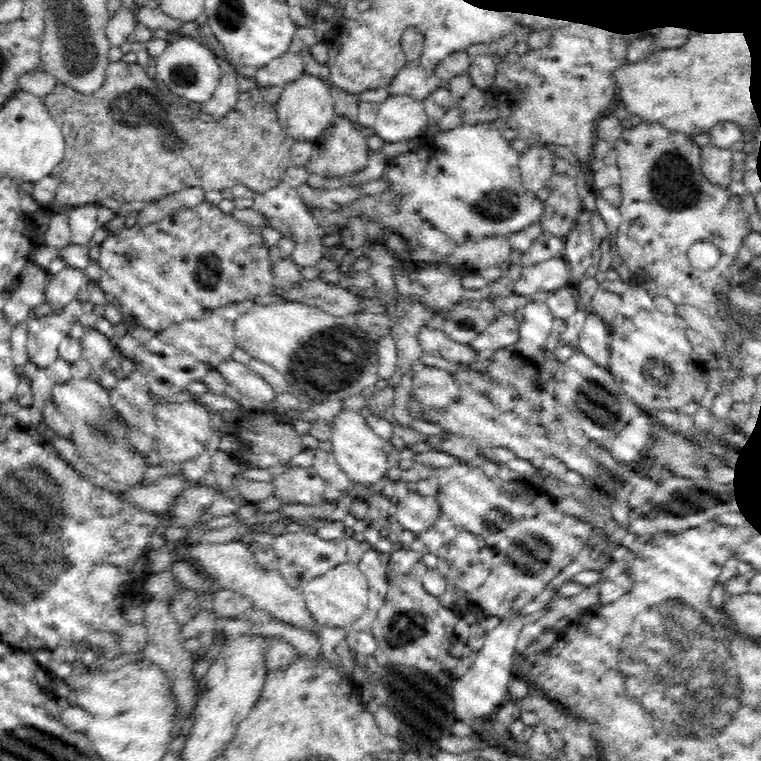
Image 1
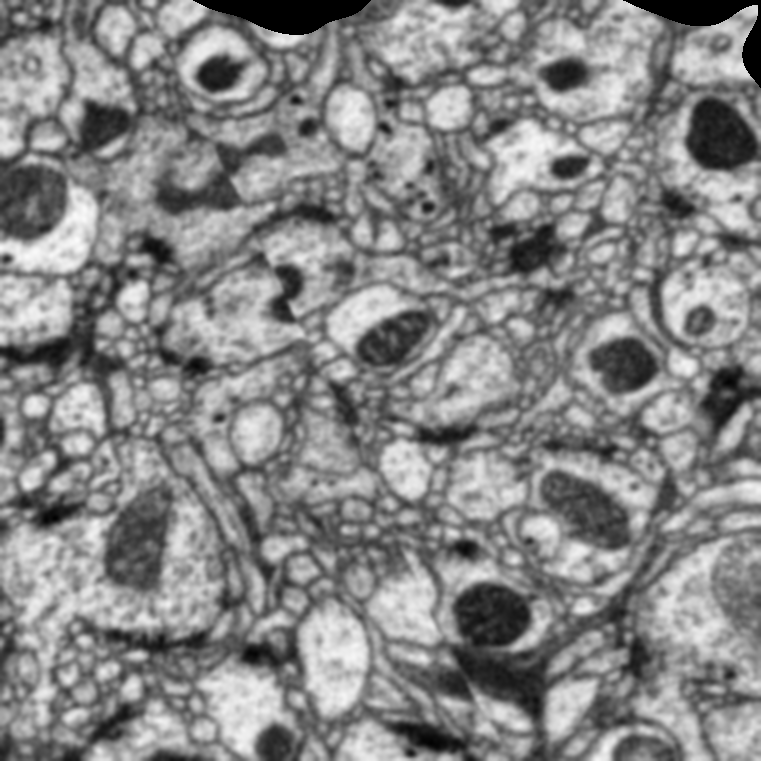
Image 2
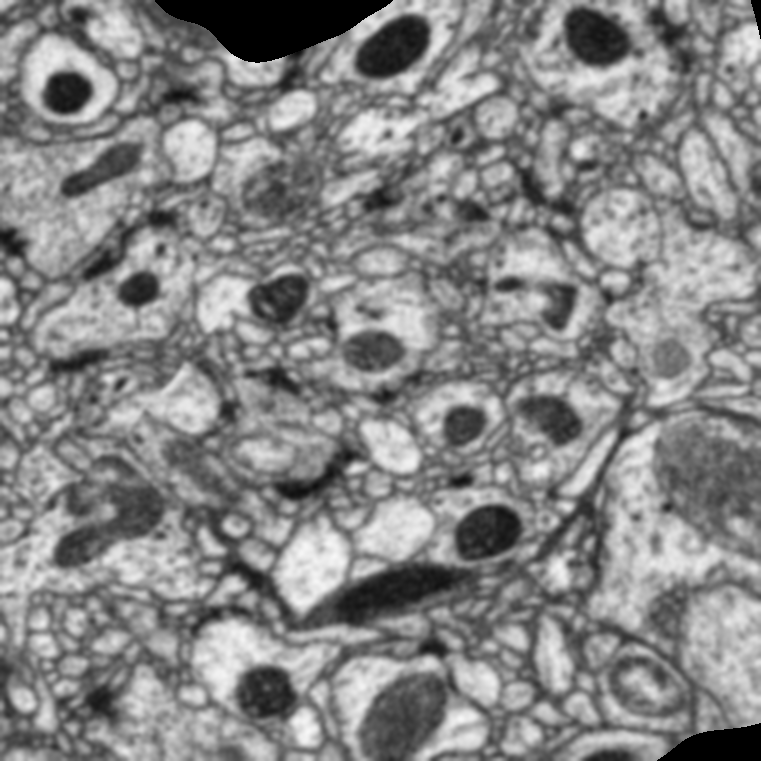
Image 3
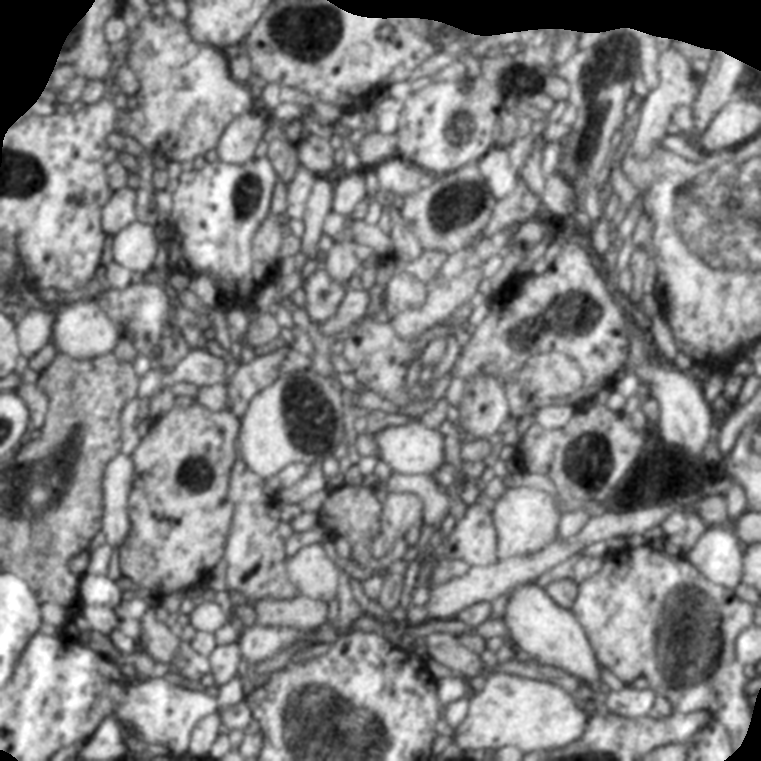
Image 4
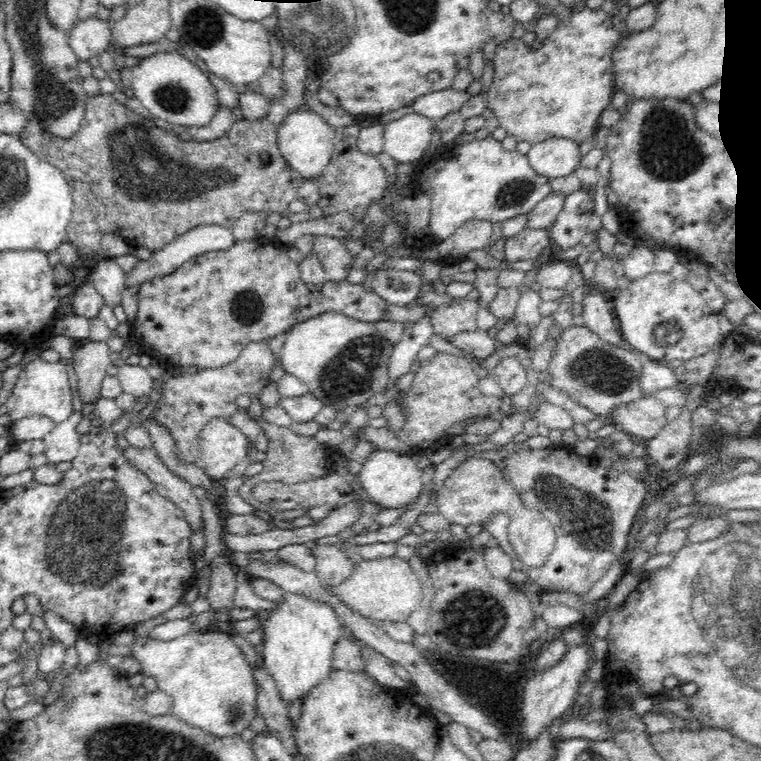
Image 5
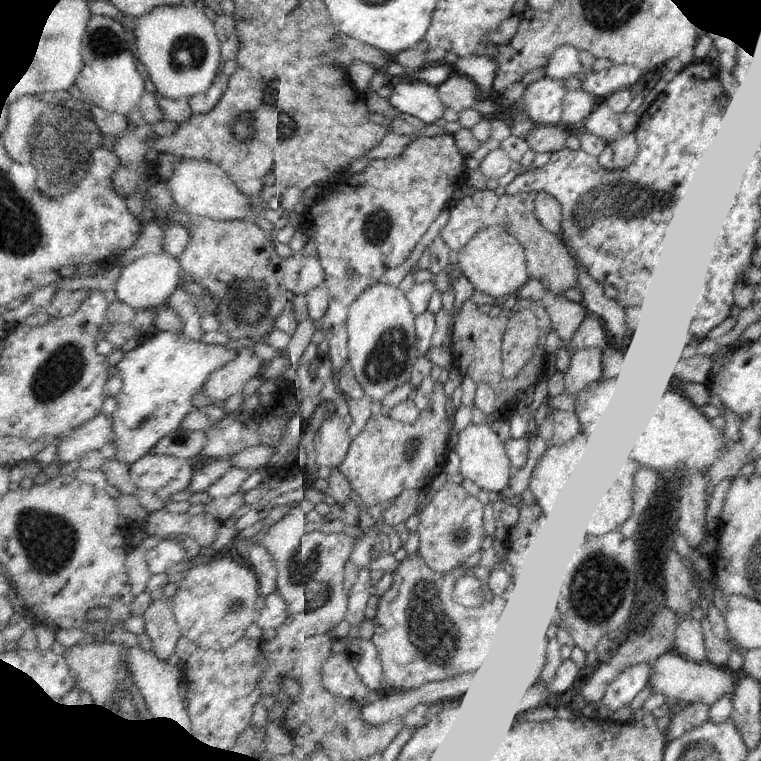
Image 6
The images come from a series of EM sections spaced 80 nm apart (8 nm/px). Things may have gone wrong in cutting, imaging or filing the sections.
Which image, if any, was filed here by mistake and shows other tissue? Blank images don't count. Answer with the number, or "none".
none

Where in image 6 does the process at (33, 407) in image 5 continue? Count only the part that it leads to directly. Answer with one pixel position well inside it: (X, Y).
(542, 100)

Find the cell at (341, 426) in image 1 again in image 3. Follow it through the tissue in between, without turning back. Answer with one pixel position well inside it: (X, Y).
(392, 447)

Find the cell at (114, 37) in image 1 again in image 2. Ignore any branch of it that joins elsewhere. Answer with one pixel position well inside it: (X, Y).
(148, 47)

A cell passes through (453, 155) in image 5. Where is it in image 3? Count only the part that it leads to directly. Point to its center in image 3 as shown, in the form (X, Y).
(371, 134)

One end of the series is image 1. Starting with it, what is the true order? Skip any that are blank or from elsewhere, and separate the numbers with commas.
1, 4, 5, 2, 6, 3

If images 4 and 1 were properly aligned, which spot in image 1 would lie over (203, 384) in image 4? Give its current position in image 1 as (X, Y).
(295, 249)

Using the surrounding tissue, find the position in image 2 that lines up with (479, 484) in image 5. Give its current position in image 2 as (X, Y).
(484, 478)

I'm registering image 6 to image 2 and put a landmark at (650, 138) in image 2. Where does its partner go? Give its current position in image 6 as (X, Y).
(77, 476)

